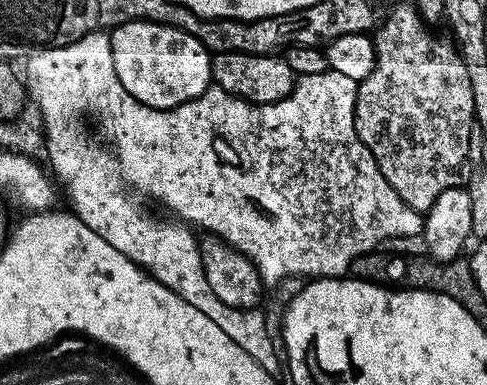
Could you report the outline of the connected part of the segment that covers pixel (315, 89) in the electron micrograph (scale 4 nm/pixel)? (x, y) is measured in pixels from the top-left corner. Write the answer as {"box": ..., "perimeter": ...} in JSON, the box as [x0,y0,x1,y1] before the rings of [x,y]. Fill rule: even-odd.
{"box":[22,30,424,284],"perimeter":[[[96,30],[93,34],[82,36],[65,46],[45,46],[27,55],[24,64],[22,78],[26,83],[27,97],[36,102],[37,108],[40,110],[44,135],[49,146],[49,158],[46,162],[51,173],[59,183],[62,183],[63,193],[64,190],[68,193],[68,198],[72,201],[71,209],[82,220],[82,224],[86,224],[86,228],[91,228],[96,235],[102,236],[102,240],[112,242],[114,248],[118,248],[127,258],[139,259],[141,250],[144,248],[144,226],[124,226],[124,198],[120,198],[121,180],[136,182],[136,191],[145,199],[148,197],[153,198],[156,202],[161,202],[166,209],[173,210],[178,217],[193,222],[193,224],[188,223],[193,227],[201,226],[204,229],[202,231],[209,235],[216,235],[218,238],[224,239],[233,249],[246,255],[254,263],[263,281],[268,284],[282,281],[287,274],[305,274],[305,279],[308,280],[347,275],[352,259],[358,257],[359,254],[375,251],[379,242],[384,242],[387,238],[412,238],[415,234],[417,237],[424,229],[421,211],[411,210],[402,200],[402,196],[398,196],[398,192],[394,192],[394,188],[390,188],[390,184],[386,180],[386,176],[382,176],[374,156],[360,142],[354,120],[354,104],[356,103],[358,83],[350,80],[350,76],[342,76],[342,72],[334,72],[329,68],[314,76],[297,77],[296,86],[290,92],[290,96],[265,106],[256,106],[253,102],[235,98],[234,95],[227,94],[222,87],[212,84],[194,100],[190,100],[186,104],[175,106],[172,110],[155,110],[142,104],[134,96],[130,96],[130,92],[126,92],[126,88],[122,88],[122,80],[118,80],[118,72],[114,68],[112,40],[103,30]],[[84,113],[93,114],[96,117],[97,124],[104,129],[105,136],[112,141],[112,146],[116,149],[116,158],[108,151],[102,150],[98,146],[92,146],[91,140],[84,135],[84,126],[80,123],[84,118]]]}

